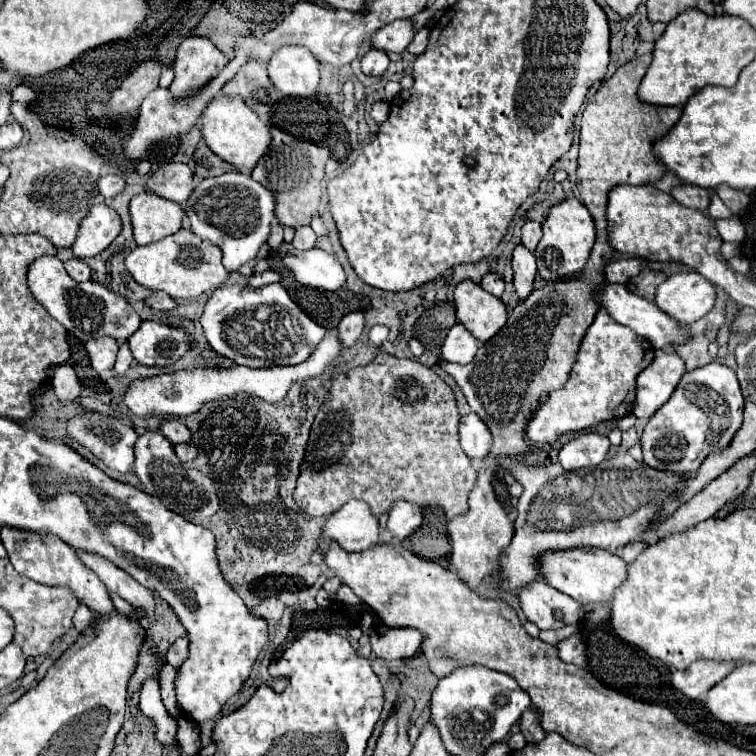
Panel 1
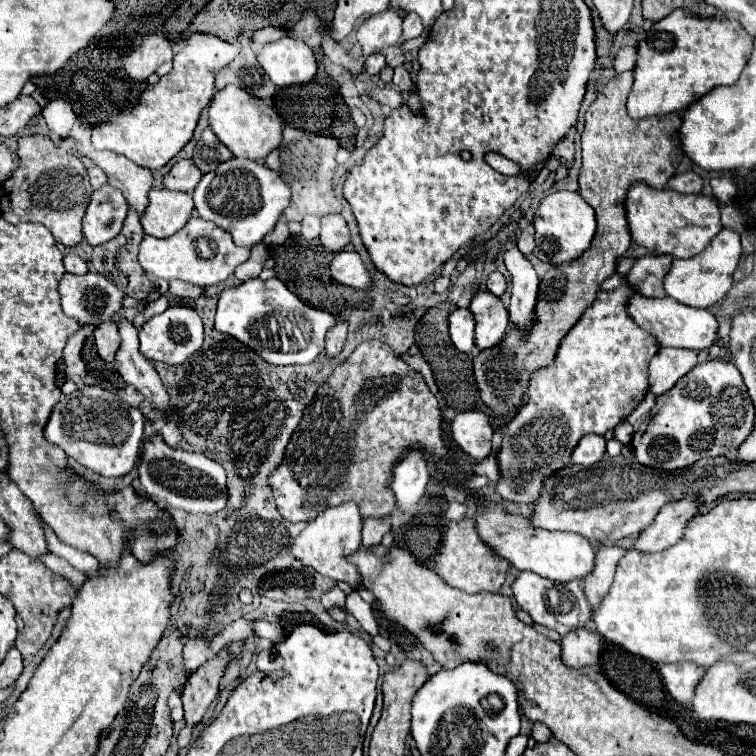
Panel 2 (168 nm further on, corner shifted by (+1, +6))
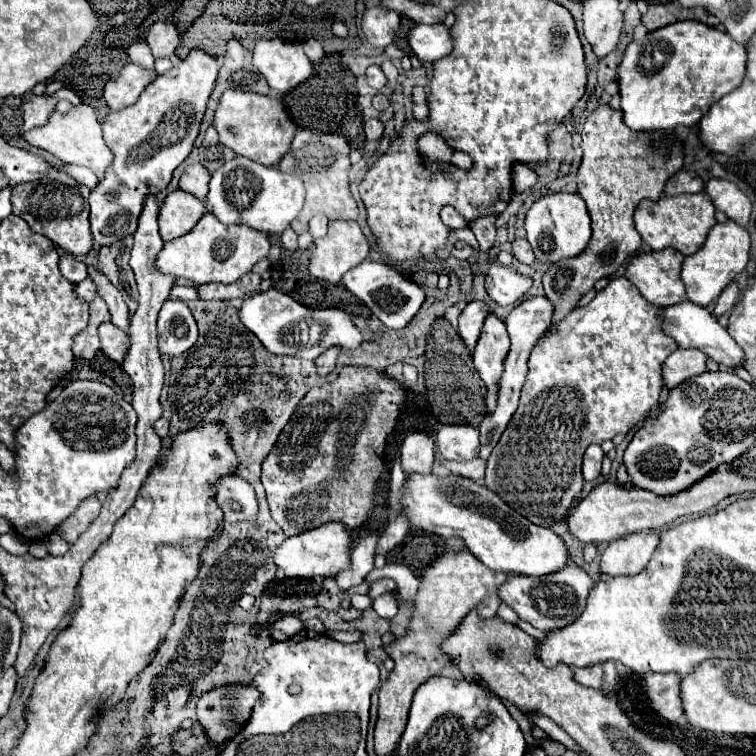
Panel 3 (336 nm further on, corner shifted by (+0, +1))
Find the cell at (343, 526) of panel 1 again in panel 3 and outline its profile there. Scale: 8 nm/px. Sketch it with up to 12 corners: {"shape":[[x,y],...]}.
{"shape":[[320,525],[274,549],[286,577],[334,577],[350,565],[344,525]]}

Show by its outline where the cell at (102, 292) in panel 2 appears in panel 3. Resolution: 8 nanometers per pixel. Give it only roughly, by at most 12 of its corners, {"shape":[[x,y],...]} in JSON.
{"shape":[[90,277],[76,285],[78,297],[92,301],[98,295]]}

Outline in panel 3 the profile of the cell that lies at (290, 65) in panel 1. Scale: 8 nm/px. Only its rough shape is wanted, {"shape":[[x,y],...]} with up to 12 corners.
{"shape":[[256,41],[252,63],[288,93],[314,73],[302,45]]}

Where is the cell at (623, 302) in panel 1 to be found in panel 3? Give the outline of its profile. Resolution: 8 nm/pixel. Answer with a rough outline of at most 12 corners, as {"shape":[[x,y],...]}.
{"shape":[[692,301],[662,311],[678,347],[700,349],[728,369],[744,351],[704,307]]}

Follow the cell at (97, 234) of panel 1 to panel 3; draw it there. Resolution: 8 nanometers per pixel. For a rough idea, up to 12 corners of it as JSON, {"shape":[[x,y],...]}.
{"shape":[[194,49],[106,115],[92,235],[138,227],[190,155],[218,61]]}

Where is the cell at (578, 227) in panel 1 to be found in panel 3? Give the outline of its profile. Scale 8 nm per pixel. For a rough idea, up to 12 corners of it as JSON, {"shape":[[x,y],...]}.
{"shape":[[578,193],[540,197],[526,213],[538,261],[580,255],[590,215]]}

